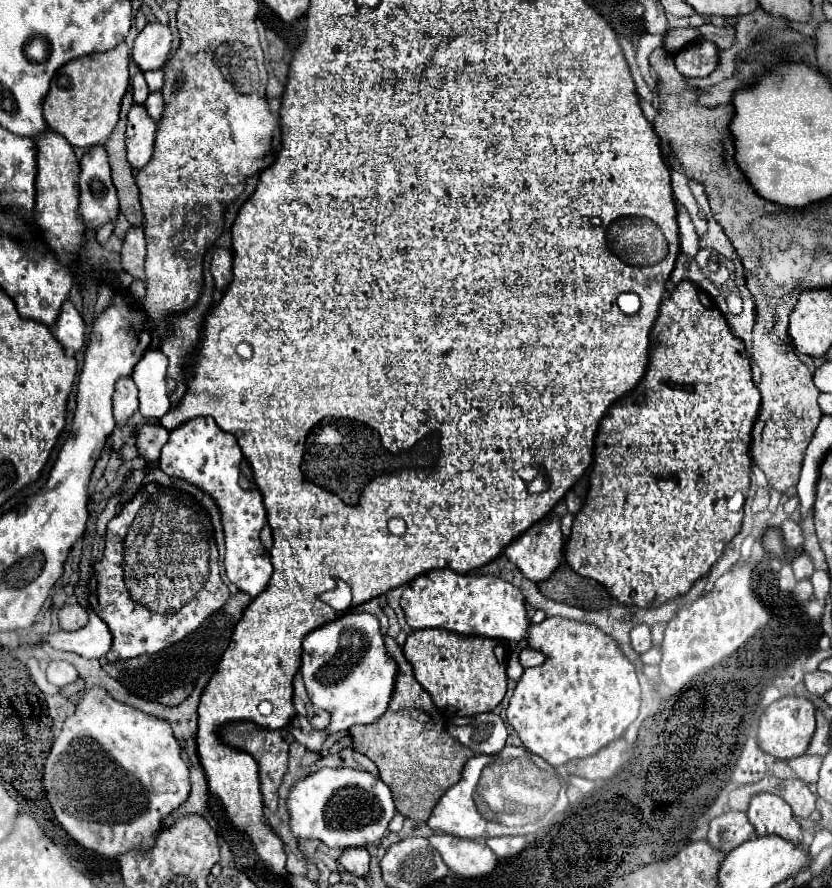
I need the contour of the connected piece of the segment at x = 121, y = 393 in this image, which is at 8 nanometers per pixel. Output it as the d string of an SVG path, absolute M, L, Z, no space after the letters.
M123 377L115 385L113 393L113 417L119 427L127 425L129 417L137 411L139 401L137 401L137 385L133 383L131 377Z

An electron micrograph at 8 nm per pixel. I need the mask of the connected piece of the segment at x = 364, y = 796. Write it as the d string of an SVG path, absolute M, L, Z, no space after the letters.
M323 767L299 779L285 803L289 811L289 827L297 839L319 839L331 849L367 847L379 843L393 819L395 805L389 787L375 775L361 769L329 769Z

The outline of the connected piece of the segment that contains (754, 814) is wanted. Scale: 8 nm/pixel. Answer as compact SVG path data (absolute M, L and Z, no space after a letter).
M773 793L755 795L747 815L757 835L779 835L791 843L797 843L797 847L803 845L801 825L793 819L791 807L781 797Z

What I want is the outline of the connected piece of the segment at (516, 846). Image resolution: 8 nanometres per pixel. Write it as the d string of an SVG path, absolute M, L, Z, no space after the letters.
M489 837L485 839L485 845L499 857L513 857L515 853L525 849L525 837Z

